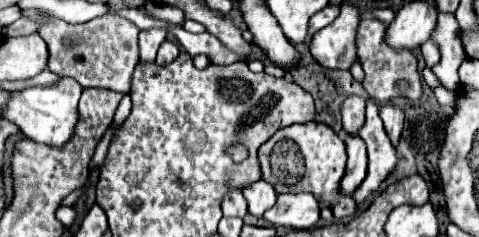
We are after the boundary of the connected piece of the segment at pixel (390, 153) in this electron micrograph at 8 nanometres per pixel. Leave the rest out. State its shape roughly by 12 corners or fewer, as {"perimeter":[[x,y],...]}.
{"perimeter":[[366,100],[358,136],[368,146],[368,174],[356,188],[362,202],[396,166],[378,106]]}

